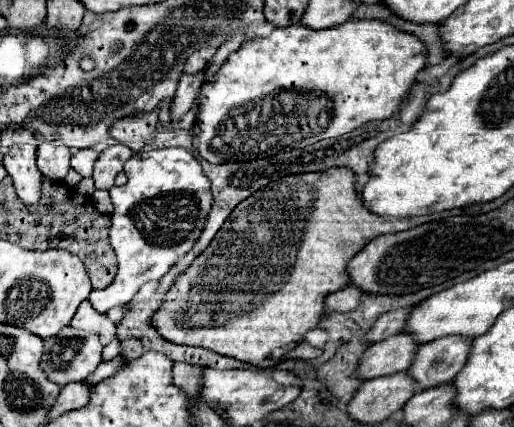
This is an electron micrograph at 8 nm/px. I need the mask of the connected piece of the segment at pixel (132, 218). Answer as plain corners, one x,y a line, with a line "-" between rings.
186,149
134,153
124,163
124,173
128,183
110,189
114,211
108,237
118,257
118,271
106,289
92,289
88,295
92,307
102,315
112,307
130,303
144,283
158,281
176,259
190,251
212,207
208,179
204,179
200,163

